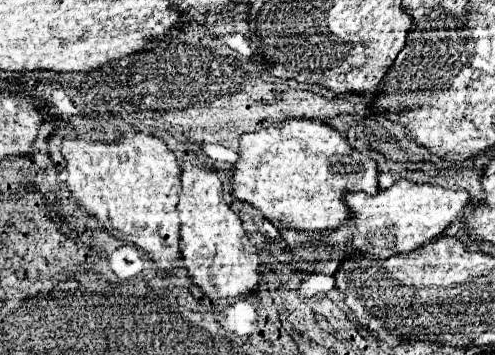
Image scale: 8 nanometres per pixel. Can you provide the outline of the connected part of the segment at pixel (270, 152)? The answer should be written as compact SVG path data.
M288 117L278 127L260 129L254 133L240 135L240 159L230 167L230 193L232 197L256 207L276 227L294 227L298 231L326 231L336 229L348 219L348 209L342 201L346 193L366 191L378 193L378 167L370 157L354 151L338 131L324 125L322 121Z

